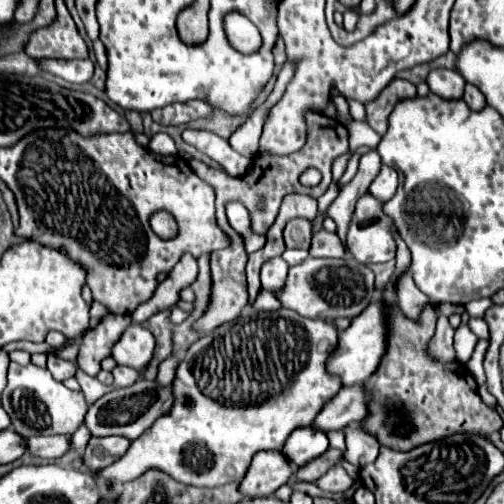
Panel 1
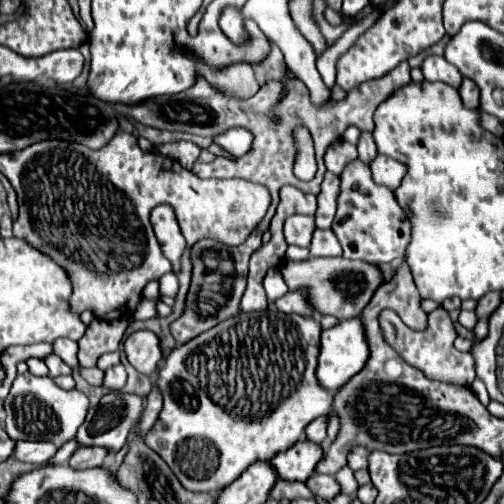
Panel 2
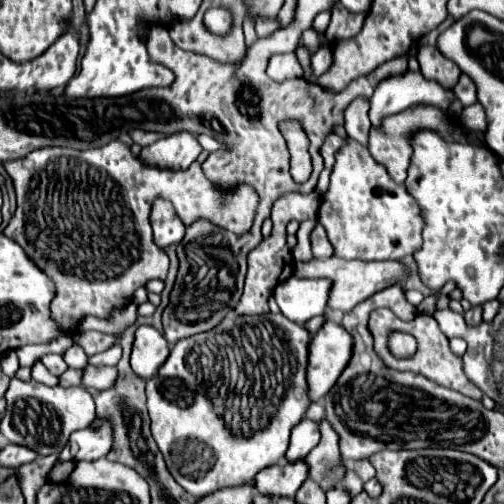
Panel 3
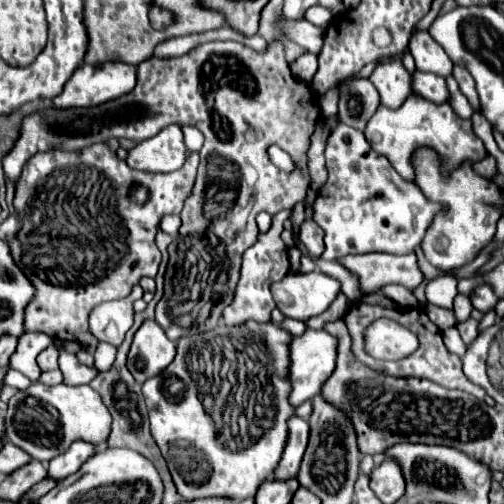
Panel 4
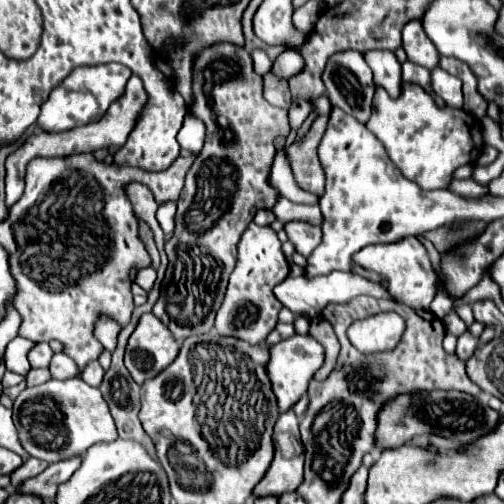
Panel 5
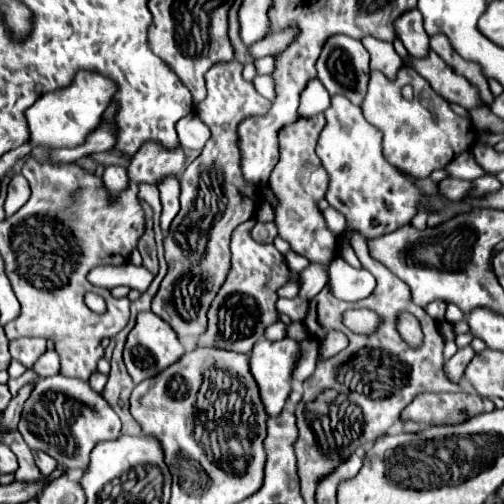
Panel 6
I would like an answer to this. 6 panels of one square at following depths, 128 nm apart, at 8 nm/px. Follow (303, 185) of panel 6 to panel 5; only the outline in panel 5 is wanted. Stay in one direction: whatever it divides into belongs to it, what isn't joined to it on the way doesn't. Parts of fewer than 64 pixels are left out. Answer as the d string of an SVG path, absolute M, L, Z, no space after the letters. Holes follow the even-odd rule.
M318 116L306 134L306 138L298 144L290 144L288 158L292 164L292 172L300 188L320 196L324 192L324 170L318 160L318 144L326 132L328 116ZM288 222L284 226L288 238L294 242L296 250L302 254L302 256L310 256L314 252L314 248L320 244L322 240L322 230L320 226L312 226L308 222Z

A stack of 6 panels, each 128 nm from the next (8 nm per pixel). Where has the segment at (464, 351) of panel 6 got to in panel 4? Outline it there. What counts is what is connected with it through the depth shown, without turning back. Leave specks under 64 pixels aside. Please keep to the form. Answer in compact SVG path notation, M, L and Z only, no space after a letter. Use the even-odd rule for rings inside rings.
M474 318L464 320L464 322L458 324L458 330L460 330L462 340L464 340L466 344L470 344L470 342L478 336L478 320L474 320Z

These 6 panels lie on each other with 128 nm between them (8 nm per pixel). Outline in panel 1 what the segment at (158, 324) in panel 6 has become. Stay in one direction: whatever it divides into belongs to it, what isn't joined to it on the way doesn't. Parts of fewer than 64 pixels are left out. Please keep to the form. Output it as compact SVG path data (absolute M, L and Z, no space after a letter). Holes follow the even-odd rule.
M132 322L122 332L122 336L112 346L112 352L110 352L116 364L130 366L136 370L142 370L144 366L148 366L148 362L152 360L152 354L154 354L154 336L148 328L144 328L138 322Z

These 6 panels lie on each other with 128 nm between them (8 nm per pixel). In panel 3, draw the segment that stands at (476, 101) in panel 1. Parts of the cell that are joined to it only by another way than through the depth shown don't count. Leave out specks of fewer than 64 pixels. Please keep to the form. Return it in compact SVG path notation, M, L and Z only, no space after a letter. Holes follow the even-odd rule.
M464 74L460 76L458 84L454 86L454 94L462 102L462 106L476 104L476 84L472 82L470 76L464 76Z

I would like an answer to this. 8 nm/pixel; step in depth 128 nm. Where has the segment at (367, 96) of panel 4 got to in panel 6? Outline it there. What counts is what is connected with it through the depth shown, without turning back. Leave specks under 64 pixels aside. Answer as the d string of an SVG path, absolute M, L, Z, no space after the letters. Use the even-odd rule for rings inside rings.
M332 36L332 40L328 40L328 44L324 44L324 48L322 48L316 68L318 68L318 80L330 92L330 96L340 94L340 96L346 96L356 106L362 104L362 100L366 96L368 78L370 78L368 52L362 46L362 42L352 40L350 36Z

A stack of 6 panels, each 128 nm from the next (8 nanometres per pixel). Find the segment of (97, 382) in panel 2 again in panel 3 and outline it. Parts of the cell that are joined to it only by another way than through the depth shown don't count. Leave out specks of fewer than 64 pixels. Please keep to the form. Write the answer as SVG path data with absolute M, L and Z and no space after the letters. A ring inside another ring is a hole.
M68 368L60 376L60 386L80 386L82 384L82 374L84 374L84 370L72 370L72 368Z

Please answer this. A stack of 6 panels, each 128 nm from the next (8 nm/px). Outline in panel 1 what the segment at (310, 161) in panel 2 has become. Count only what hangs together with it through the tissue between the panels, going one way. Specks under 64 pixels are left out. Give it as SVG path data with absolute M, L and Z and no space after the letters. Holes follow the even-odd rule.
M309 168L300 176L299 180L301 184L308 187L316 186L321 181L321 174L315 168Z

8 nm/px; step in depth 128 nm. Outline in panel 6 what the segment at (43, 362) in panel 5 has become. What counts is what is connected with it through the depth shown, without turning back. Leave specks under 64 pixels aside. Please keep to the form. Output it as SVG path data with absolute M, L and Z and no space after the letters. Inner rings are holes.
M20 338L10 342L12 358L20 360L26 368L32 368L34 362L46 352L46 340L40 338Z

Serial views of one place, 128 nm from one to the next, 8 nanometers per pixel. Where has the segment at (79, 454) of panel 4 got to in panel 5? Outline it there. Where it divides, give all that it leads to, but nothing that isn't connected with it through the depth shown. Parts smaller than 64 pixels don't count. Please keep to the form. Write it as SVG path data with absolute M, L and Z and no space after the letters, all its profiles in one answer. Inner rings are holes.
M72 456L68 460L54 462L40 476L28 480L28 484L24 484L24 488L20 488L20 492L38 494L40 498L52 498L56 494L56 488L80 468L80 462L82 462L80 456Z

